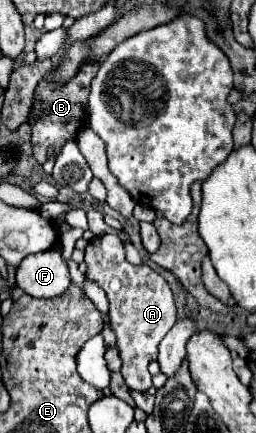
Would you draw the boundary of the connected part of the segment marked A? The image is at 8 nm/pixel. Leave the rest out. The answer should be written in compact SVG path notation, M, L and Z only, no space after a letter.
M117 235L93 237L85 249L87 277L95 281L107 295L111 329L117 333L117 349L121 355L121 375L131 389L147 391L151 373L147 365L157 359L157 345L177 321L173 293L167 281L149 265L131 265L125 259L125 249Z

